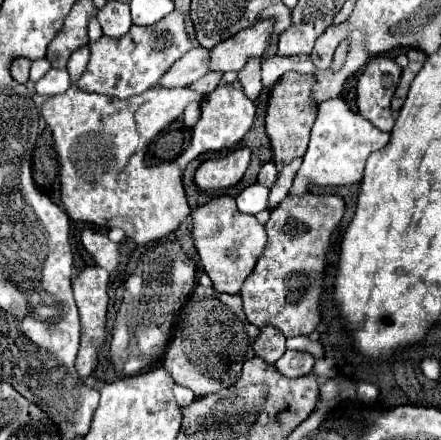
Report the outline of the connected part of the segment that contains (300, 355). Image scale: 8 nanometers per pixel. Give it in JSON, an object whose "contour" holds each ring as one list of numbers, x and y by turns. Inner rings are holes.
{"contour":[[286,350,284,356,276,362,276,368,280,374,288,376,288,378,296,378,296,376,304,376,312,372,312,364,314,358,308,352,296,352,296,350]]}

